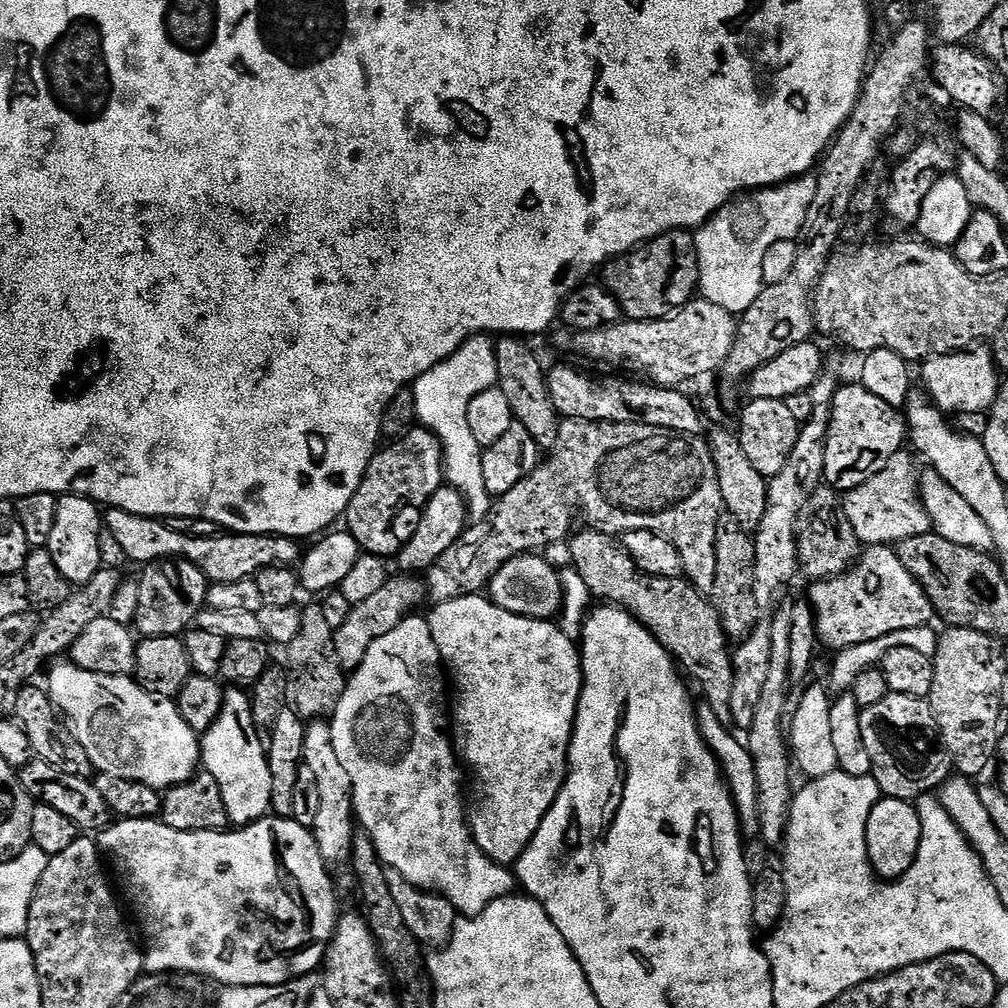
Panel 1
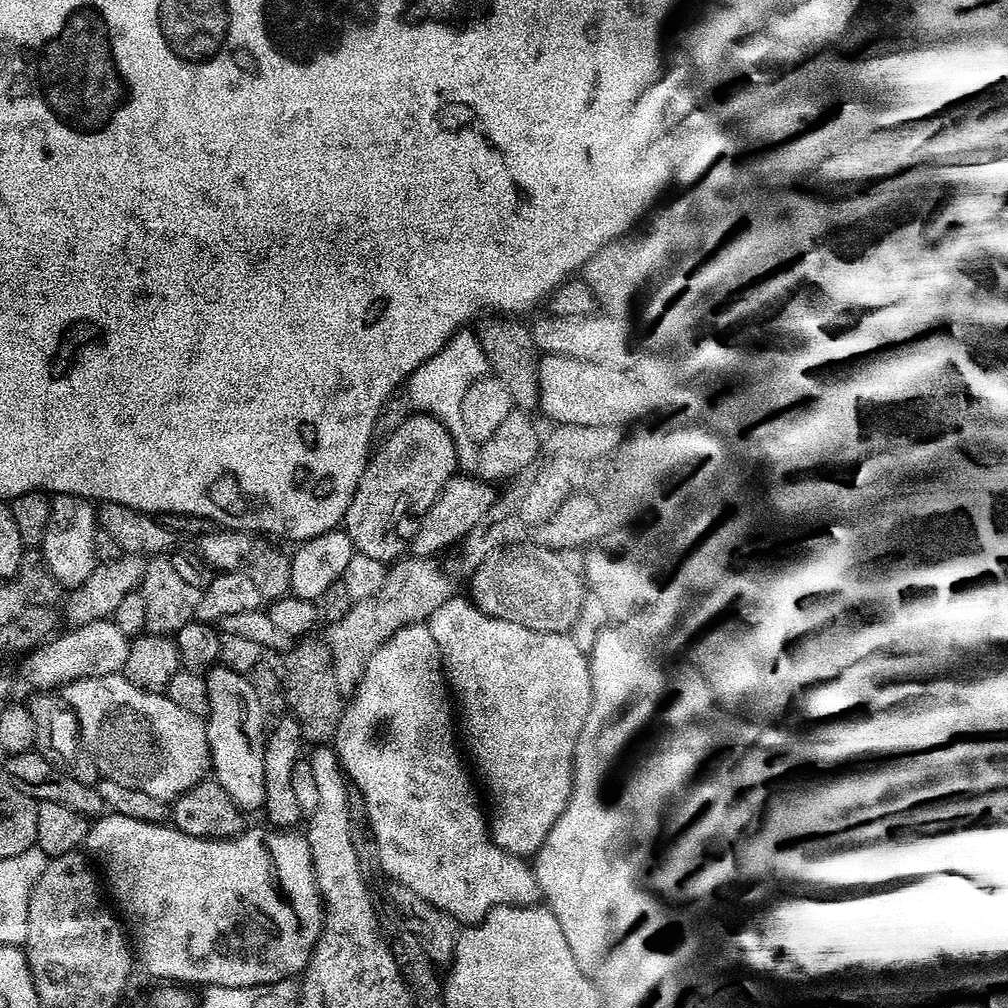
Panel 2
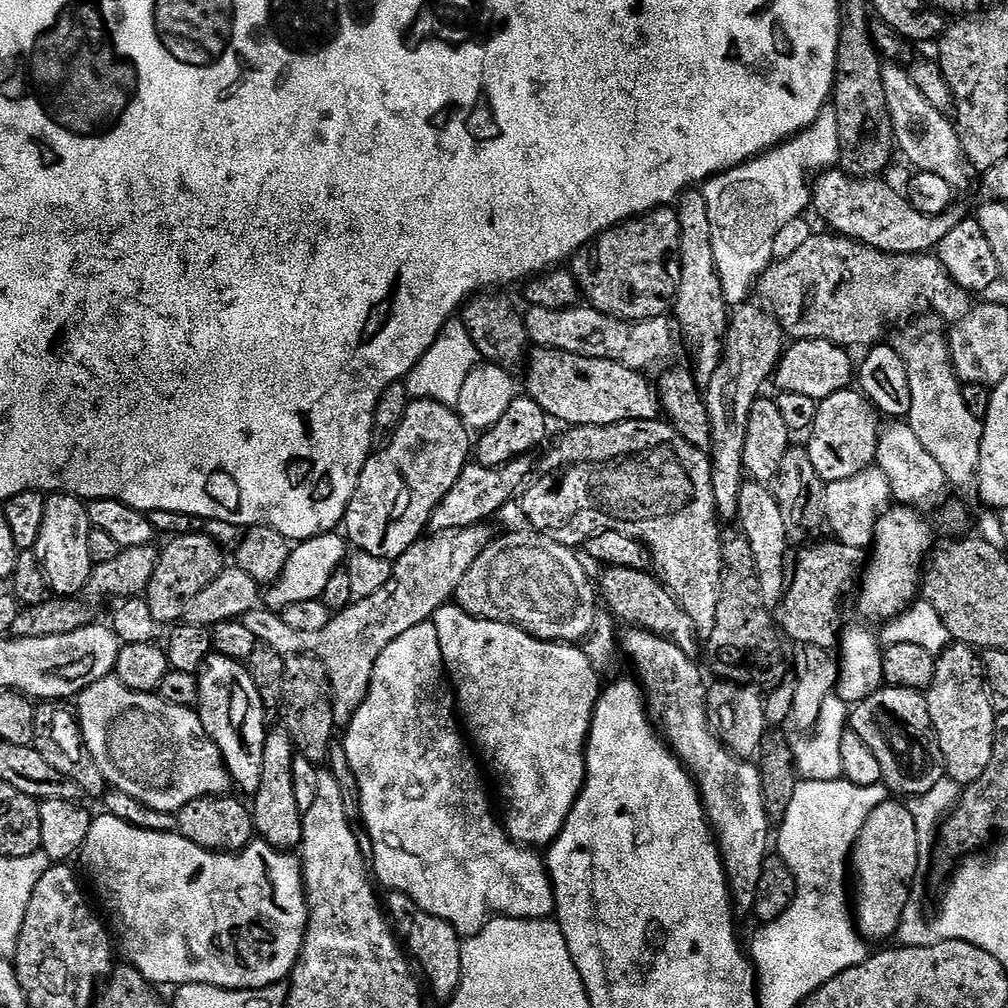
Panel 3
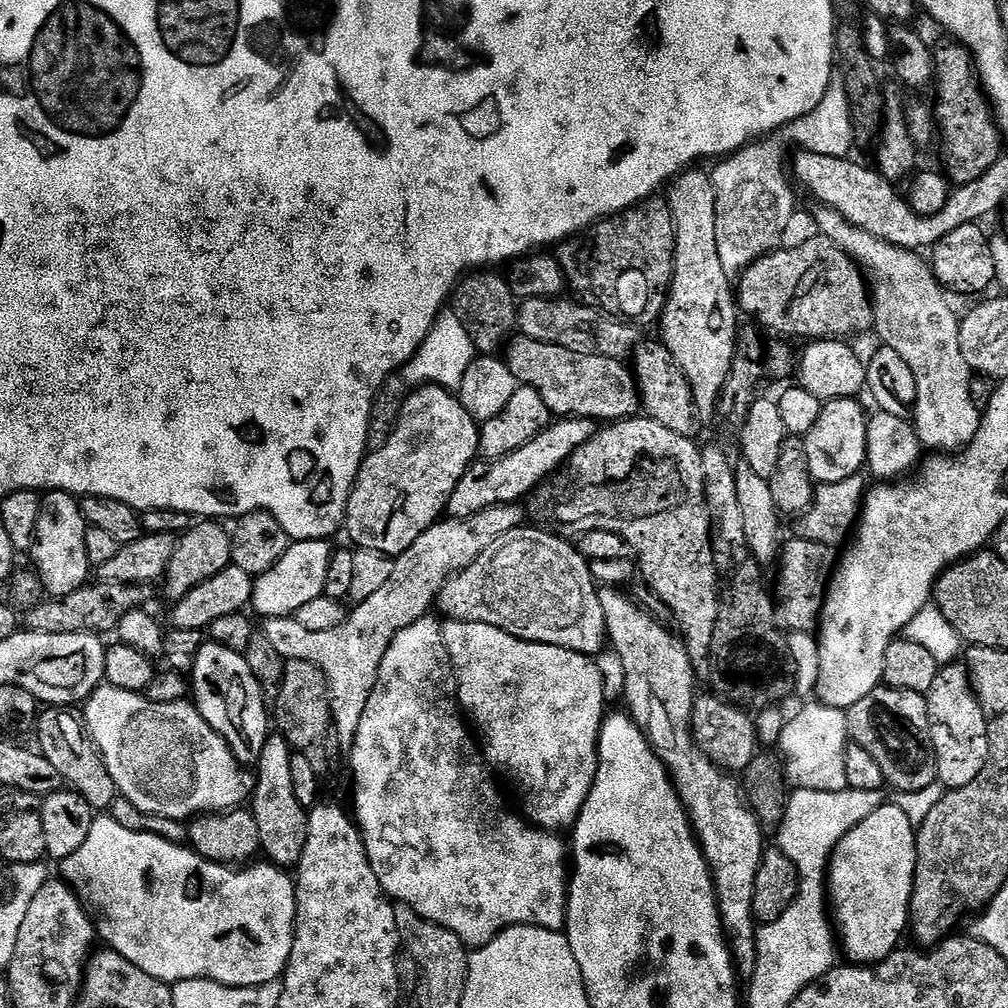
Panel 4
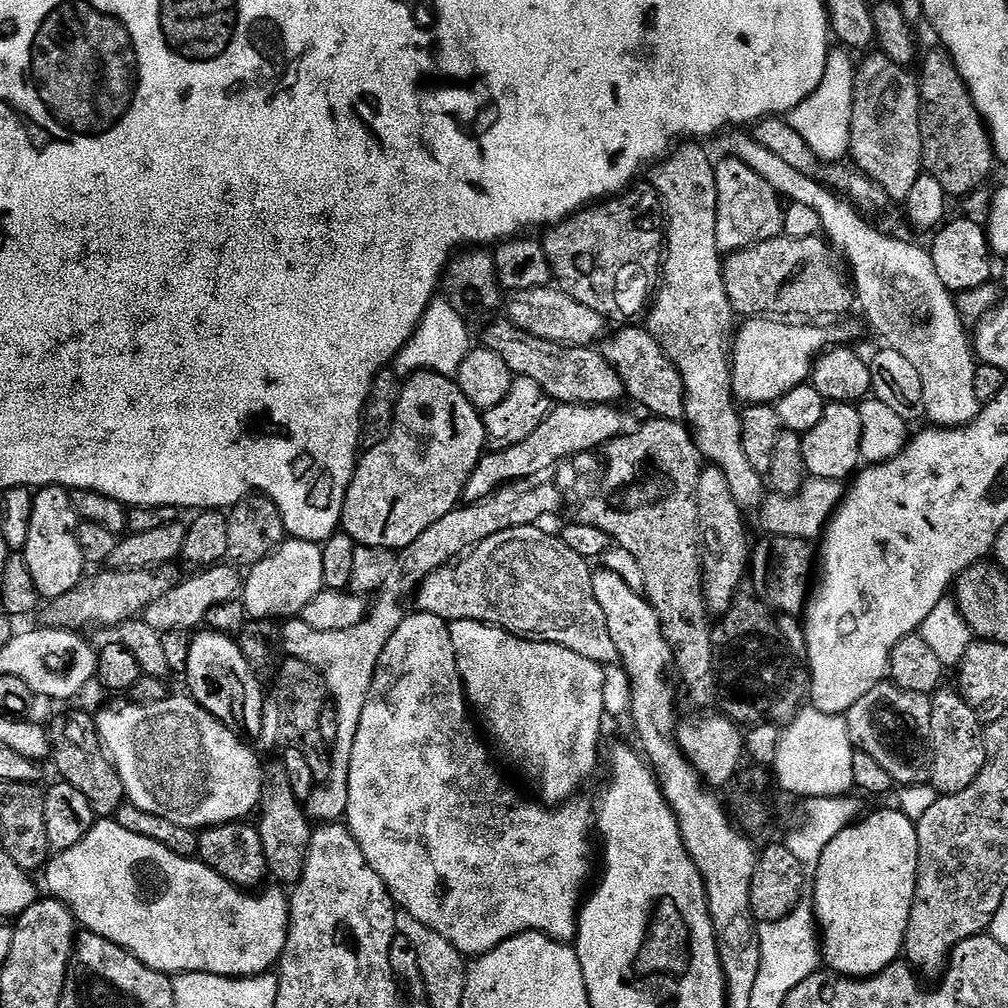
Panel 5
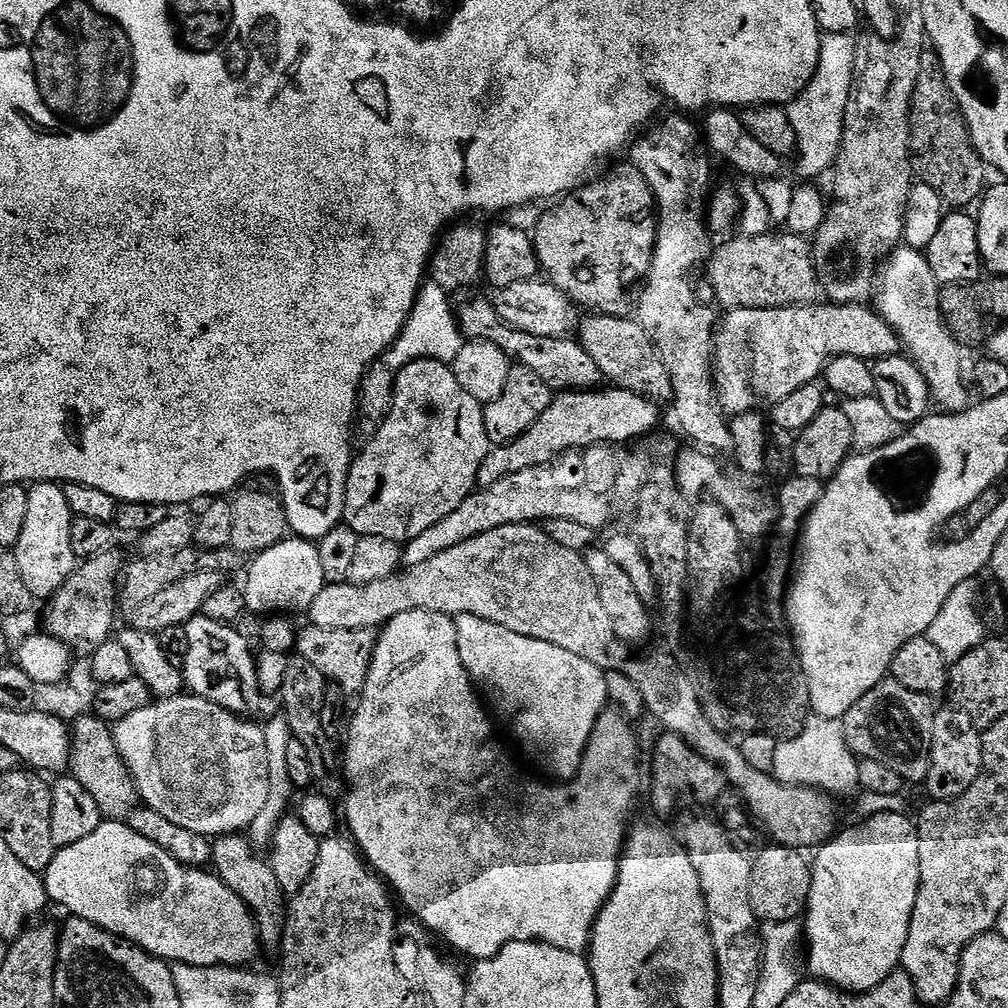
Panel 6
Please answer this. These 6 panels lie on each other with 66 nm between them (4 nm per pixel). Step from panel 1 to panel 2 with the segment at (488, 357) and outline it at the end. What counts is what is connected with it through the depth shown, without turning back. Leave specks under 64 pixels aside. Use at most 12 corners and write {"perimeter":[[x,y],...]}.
{"perimeter":[[461,330],[408,379],[417,413],[462,422],[462,398],[485,379],[475,331]]}

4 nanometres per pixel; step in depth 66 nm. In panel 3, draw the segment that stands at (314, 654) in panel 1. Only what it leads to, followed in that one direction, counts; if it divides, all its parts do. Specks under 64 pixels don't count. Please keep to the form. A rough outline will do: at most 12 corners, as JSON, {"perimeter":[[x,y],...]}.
{"perimeter":[[289,656],[278,715],[317,766],[338,732],[318,657]]}

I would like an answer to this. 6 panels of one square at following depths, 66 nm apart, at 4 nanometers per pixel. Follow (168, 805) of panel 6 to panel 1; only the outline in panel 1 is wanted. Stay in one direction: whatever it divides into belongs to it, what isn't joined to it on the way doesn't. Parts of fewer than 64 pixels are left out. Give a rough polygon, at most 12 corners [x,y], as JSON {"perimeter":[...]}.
{"perimeter":[[74,662],[48,697],[97,773],[157,790],[196,775],[175,699]]}

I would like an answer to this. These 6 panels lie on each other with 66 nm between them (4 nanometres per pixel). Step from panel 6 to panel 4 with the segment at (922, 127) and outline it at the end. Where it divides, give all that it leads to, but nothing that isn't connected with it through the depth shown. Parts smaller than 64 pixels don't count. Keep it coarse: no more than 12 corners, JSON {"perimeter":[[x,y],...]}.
{"perimeter":[[935,45],[935,124],[943,171],[969,184],[1002,155],[976,65]]}

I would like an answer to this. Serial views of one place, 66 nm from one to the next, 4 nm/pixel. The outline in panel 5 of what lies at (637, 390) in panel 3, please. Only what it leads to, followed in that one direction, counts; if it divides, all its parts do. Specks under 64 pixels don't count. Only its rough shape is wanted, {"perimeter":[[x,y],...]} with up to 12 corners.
{"perimeter":[[487,325],[483,347],[556,404],[625,399],[603,351]]}

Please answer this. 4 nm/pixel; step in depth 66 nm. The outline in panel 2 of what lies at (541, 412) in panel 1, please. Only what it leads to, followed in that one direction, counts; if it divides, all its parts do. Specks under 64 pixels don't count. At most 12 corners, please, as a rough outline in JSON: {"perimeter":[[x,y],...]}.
{"perimeter":[[492,314],[475,334],[520,410],[539,409],[531,327]]}

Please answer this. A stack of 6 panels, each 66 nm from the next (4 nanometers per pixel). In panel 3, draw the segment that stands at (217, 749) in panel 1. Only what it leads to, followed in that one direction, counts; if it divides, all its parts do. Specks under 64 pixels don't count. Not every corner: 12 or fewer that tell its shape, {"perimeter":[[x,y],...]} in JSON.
{"perimeter":[[241,661],[196,676],[200,721],[237,789],[262,782],[266,709]]}

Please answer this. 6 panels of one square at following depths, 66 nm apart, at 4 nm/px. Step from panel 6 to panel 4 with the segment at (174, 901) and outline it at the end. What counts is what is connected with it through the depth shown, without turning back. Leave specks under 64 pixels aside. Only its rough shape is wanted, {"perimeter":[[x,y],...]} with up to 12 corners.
{"perimeter":[[97,815],[59,875],[171,986],[283,977],[296,881]]}

